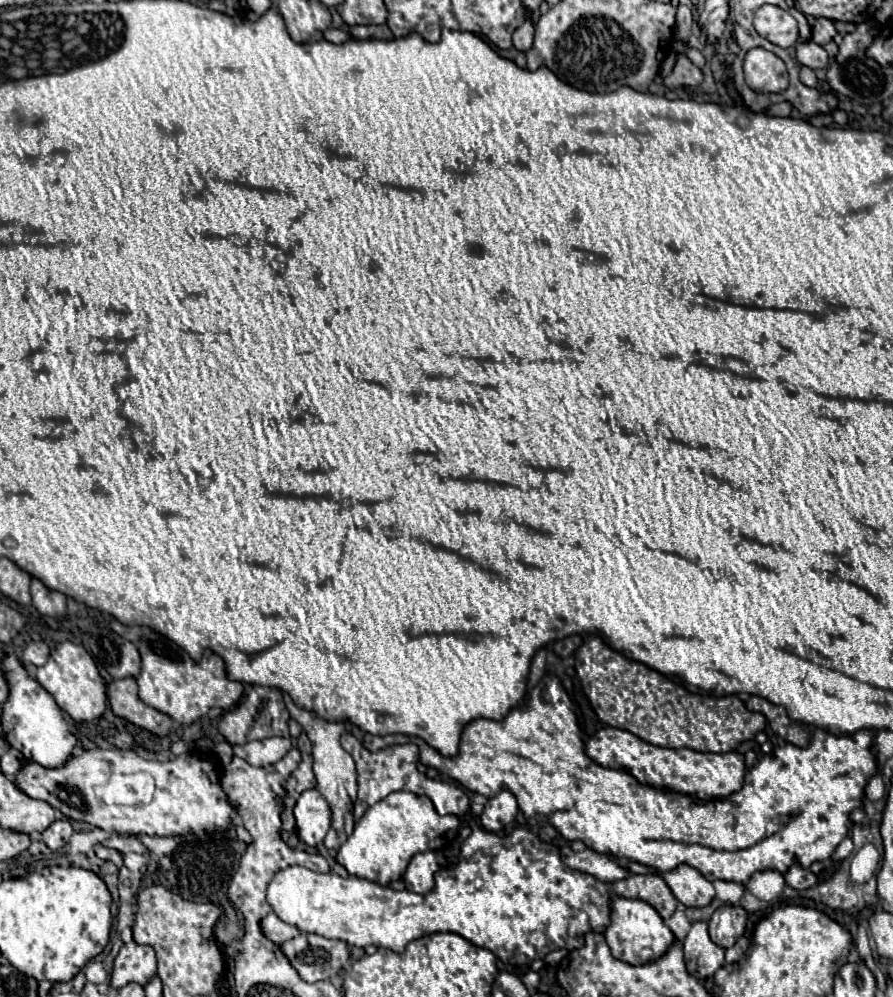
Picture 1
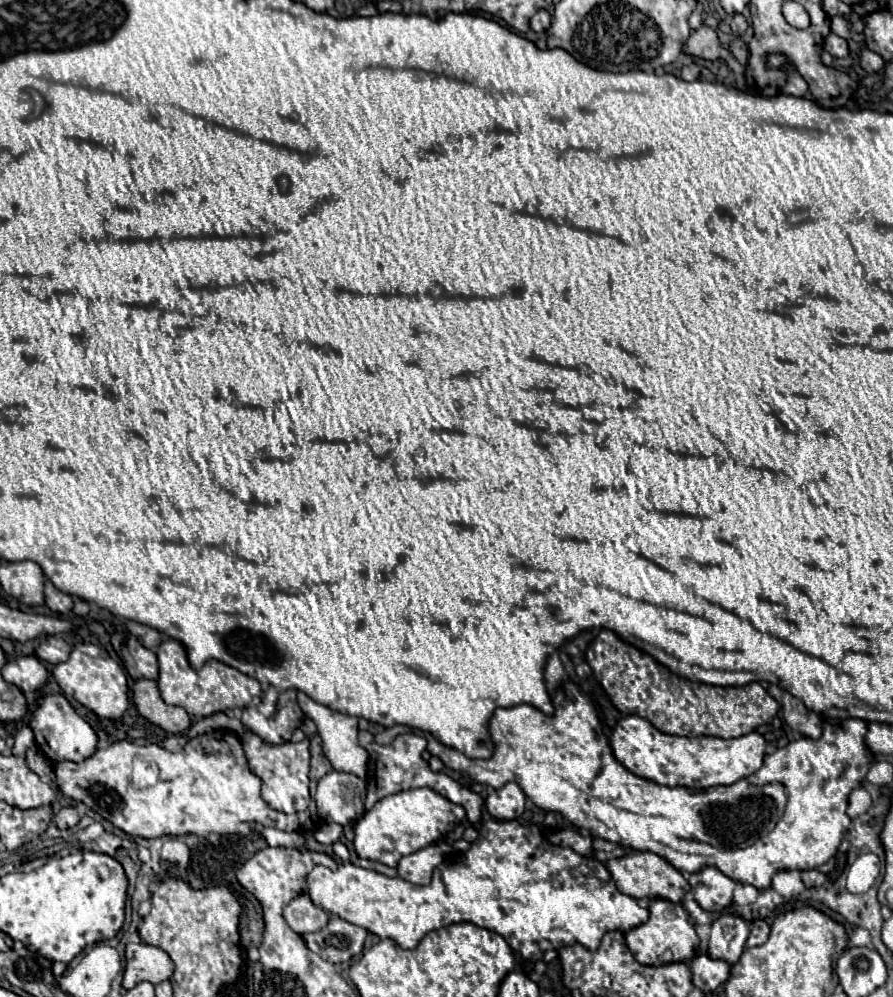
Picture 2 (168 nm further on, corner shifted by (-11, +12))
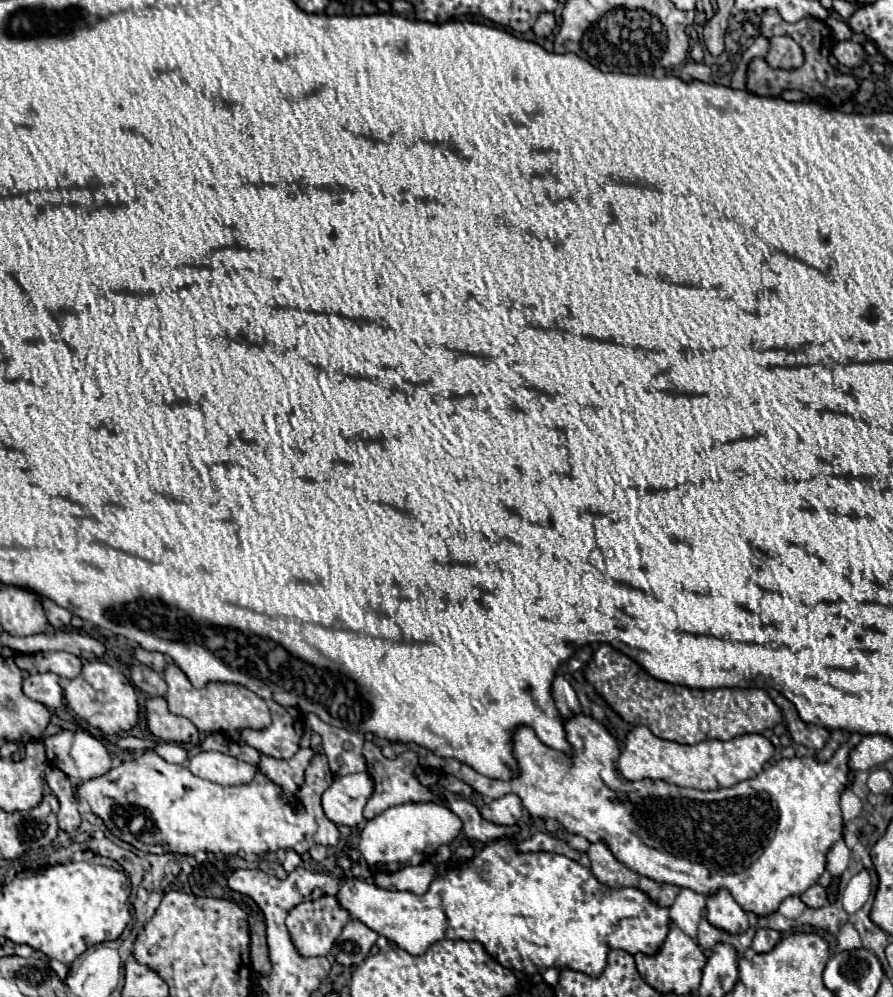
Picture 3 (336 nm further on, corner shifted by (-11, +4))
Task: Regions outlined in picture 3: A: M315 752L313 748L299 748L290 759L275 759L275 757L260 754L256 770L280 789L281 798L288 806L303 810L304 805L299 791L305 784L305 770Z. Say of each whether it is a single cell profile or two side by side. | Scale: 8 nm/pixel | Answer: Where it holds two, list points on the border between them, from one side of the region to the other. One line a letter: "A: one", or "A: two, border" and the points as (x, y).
A: one

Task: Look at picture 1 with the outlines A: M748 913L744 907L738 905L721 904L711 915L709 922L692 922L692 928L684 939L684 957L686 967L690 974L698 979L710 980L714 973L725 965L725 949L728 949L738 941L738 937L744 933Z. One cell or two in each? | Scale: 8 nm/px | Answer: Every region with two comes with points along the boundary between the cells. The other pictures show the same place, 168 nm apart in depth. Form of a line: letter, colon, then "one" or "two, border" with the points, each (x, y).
A: two, border (709, 922), (709, 936), (724, 949)

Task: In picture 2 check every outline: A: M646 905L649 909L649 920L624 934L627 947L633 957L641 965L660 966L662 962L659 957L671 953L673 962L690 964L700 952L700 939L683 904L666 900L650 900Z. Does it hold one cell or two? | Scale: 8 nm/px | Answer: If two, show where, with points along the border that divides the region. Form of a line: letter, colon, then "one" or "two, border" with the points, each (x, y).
A: one

